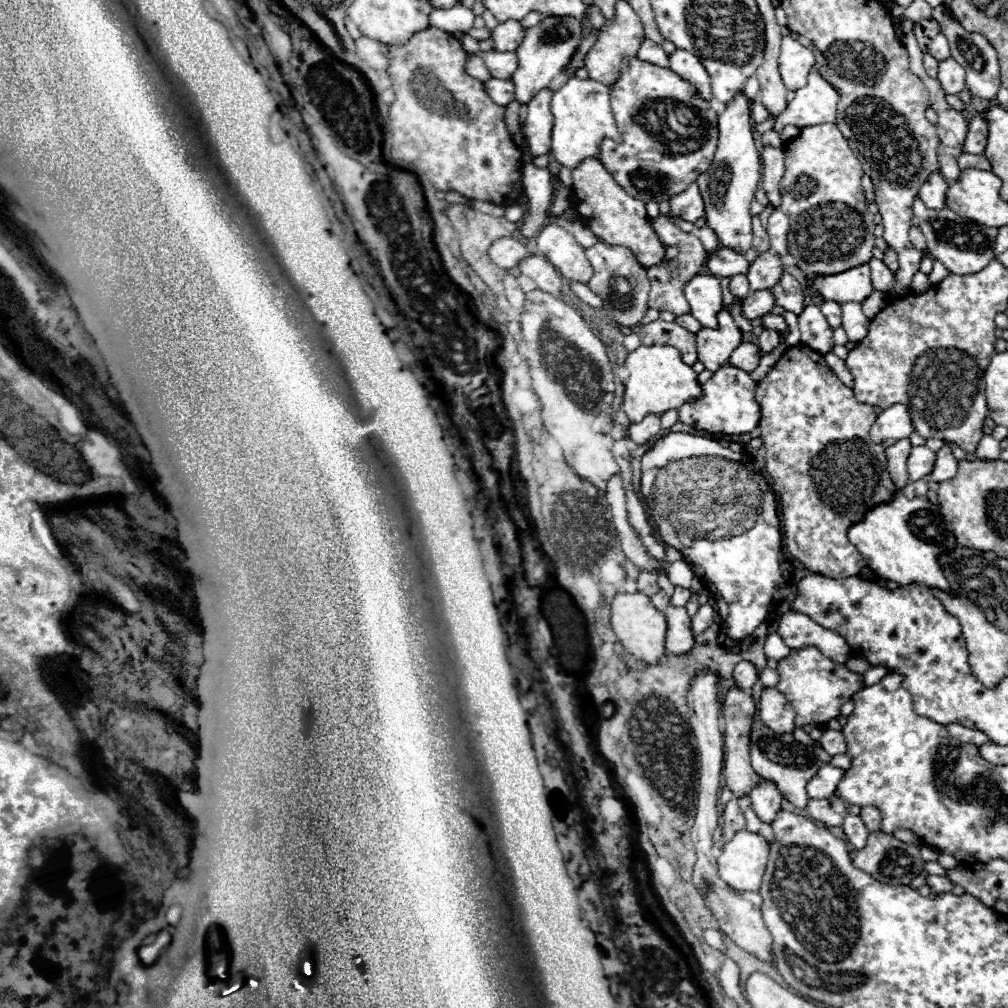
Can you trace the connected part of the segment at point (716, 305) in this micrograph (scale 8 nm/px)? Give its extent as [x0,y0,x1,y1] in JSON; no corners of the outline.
[684,274,722,328]

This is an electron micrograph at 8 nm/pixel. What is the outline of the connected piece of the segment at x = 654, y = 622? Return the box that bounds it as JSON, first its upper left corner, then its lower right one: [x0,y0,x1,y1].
[610,592,666,664]

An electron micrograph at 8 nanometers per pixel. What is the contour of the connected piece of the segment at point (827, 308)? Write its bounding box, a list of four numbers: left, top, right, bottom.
[820,300,842,330]

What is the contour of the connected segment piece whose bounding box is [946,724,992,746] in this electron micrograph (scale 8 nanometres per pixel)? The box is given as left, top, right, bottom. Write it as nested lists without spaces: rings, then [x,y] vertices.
[[[948,724],[946,728],[948,728],[950,736],[954,736],[960,742],[970,742],[970,744],[976,744],[976,746],[992,742],[984,732],[978,732],[974,728],[966,728],[966,726],[960,726],[960,724]]]

